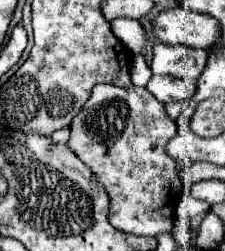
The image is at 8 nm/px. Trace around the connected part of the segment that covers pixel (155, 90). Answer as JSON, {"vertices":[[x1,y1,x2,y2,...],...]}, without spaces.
{"vertices":[[153,76,147,84,147,90,163,104,187,102,195,94,195,82,193,80,177,80,171,76]]}

